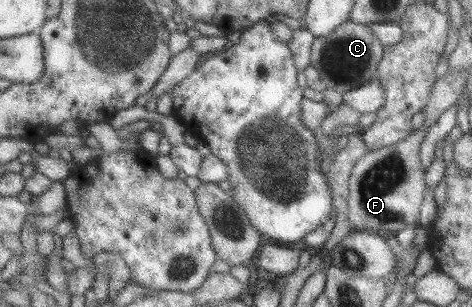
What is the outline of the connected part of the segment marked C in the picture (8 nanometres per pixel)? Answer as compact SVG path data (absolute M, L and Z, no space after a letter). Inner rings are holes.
M352 21L341 24L328 36L317 37L313 44L312 65L319 70L324 84L341 94L359 89L376 78L385 45L373 33L371 25Z

